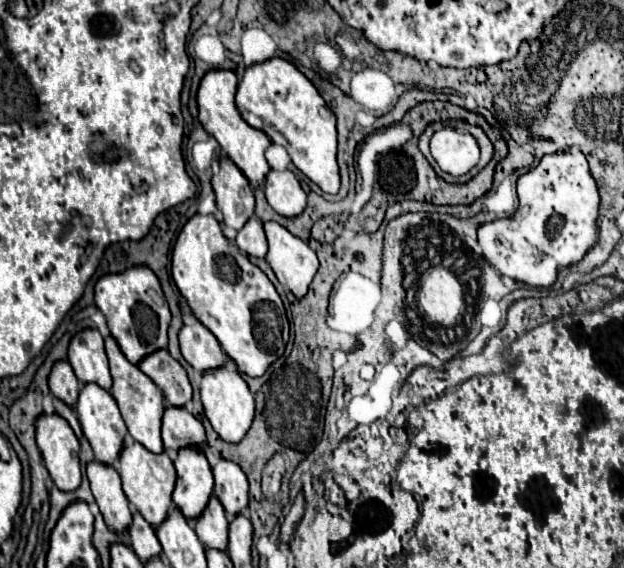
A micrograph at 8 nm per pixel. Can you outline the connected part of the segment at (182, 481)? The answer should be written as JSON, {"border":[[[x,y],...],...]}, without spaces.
{"border":[[[180,448],[174,466],[178,472],[174,504],[186,518],[198,518],[212,494],[212,468],[200,448]]]}

